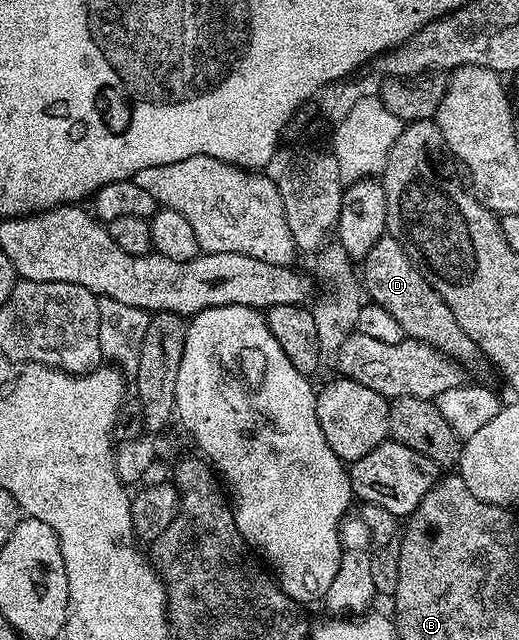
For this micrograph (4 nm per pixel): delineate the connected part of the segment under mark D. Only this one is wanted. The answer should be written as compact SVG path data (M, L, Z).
M384 235L373 245L373 251L363 258L361 268L361 285L366 296L374 304L385 307L385 311L389 311L389 315L401 323L404 334L410 340L432 345L464 367L470 367L475 360L480 360L477 343L473 343L473 339L461 331L461 323L457 323L453 311L449 311L441 295L427 282L423 270L407 254L405 247L401 247L396 237Z

